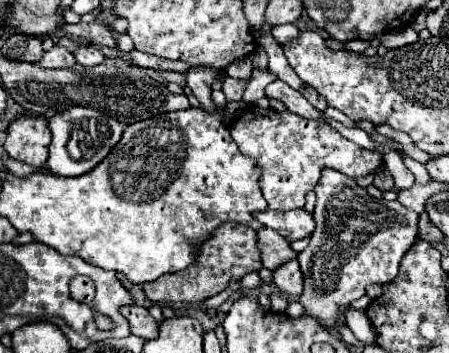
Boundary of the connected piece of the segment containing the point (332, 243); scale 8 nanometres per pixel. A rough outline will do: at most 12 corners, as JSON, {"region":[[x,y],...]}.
{"region":[[334,169],[298,255],[306,317],[324,329],[386,285],[418,213]]}

